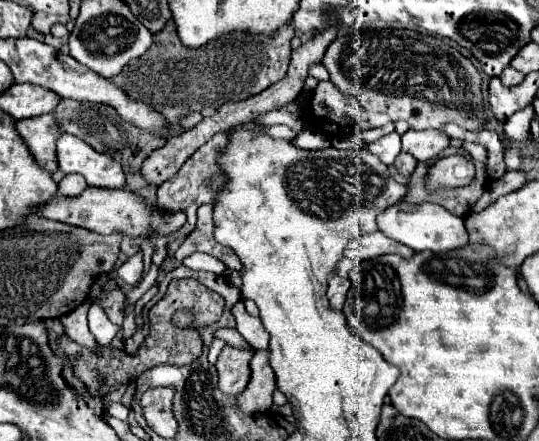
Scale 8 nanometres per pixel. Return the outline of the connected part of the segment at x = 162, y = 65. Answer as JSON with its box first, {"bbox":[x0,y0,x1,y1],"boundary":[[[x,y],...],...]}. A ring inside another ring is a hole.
{"bbox":[110,20,294,138],"boundary":[[[170,20],[164,30],[154,34],[152,50],[124,66],[124,70],[116,78],[110,78],[110,82],[120,86],[132,100],[144,102],[158,114],[164,114],[166,130],[170,138],[174,138],[184,132],[180,124],[184,116],[204,110],[206,106],[218,108],[224,102],[246,100],[282,80],[290,64],[292,36],[294,28],[284,24],[276,34],[232,32],[232,42],[230,36],[220,36],[198,50],[188,50],[188,46],[180,42],[176,26]]]}

